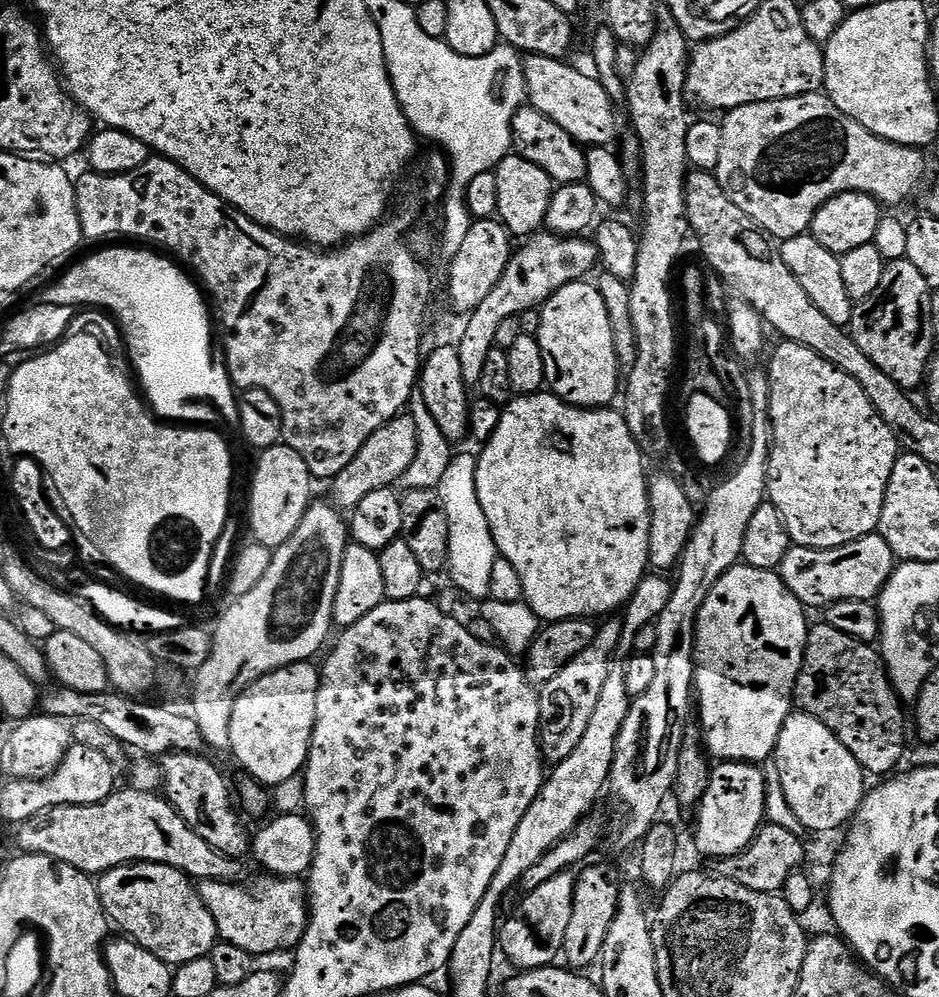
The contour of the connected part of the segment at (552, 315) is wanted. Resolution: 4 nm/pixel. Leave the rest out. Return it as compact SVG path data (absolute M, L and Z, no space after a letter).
M576 280L558 289L539 309L541 330L540 348L544 351L544 374L550 390L560 396L567 404L577 408L602 408L613 403L612 399L622 388L620 364L616 361L616 336L612 333L612 316L604 296L584 280Z

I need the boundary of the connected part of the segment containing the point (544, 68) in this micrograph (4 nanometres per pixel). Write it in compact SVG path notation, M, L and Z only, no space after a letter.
M529 55L524 60L524 80L528 83L527 99L546 118L566 130L581 146L608 146L613 142L620 120L616 117L614 99L603 89L595 75L587 76L564 64L563 59Z

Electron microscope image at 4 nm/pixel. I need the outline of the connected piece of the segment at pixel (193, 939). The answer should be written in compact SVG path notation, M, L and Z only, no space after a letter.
M124 864L103 873L102 880L124 884L120 888L121 896L107 897L106 911L125 937L135 940L170 966L211 957L212 948L218 943L216 923L202 902L197 885L184 873L165 864Z

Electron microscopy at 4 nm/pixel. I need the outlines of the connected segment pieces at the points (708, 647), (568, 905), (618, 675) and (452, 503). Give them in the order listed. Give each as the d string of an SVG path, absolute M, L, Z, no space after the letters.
M739 562L731 569L706 594L705 601L699 607L694 621L694 692L700 695L700 720L704 723L703 739L706 748L717 761L747 761L763 762L767 756L771 757L776 751L776 743L780 740L780 731L784 729L790 713L794 708L794 693L796 692L796 681L800 678L800 670L804 667L804 654L808 647L808 633L810 623L804 617L805 605L801 604L798 597L785 586L775 571L767 568L752 568L746 562Z
M571 871L560 872L550 882L533 889L522 908L520 920L512 920L508 925L501 927L498 932L498 944L508 955L508 960L512 964L517 964L517 969L527 970L529 968L547 968L555 965L561 959L564 950L564 939L566 938L566 928L570 923L570 916L575 906L577 877Z
M614 666L609 669L586 733L570 758L559 761L553 767L554 772L551 771L545 779L538 798L520 819L518 830L507 848L505 862L526 862L524 868L529 872L547 852L575 832L592 805L597 802L602 790L605 791L617 752L616 741L624 727L632 701L626 686L626 676L627 671L623 667L620 669L619 666Z
M455 453L442 474L438 491L449 522L448 573L450 572L451 578L464 593L476 599L476 602L482 602L491 597L494 571L500 555L492 527L478 498L477 471L478 460L475 455Z

